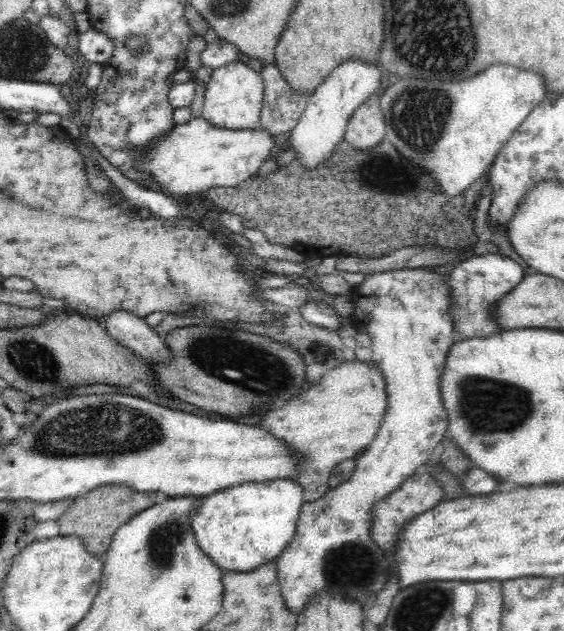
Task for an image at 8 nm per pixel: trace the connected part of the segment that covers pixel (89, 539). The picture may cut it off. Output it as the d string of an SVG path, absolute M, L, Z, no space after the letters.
M103 486L95 488L85 496L75 498L71 508L67 509L59 518L59 528L61 536L78 536L87 552L102 557L111 544L116 530L131 520L135 514L143 512L157 504L156 492L137 492L128 486Z

